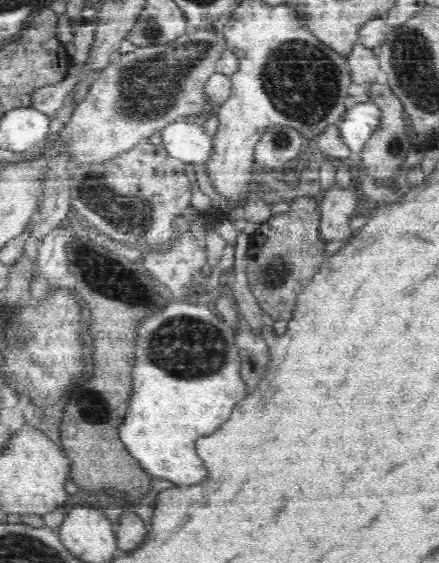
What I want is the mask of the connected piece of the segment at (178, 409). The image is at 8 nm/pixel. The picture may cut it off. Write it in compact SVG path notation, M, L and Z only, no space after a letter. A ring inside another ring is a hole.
M170 302L158 316L150 316L150 320L144 320L137 328L137 350L134 355L138 356L138 372L134 372L133 376L138 376L138 384L133 384L134 400L129 400L129 414L125 418L125 422L121 428L121 441L125 444L126 450L130 456L134 457L141 464L141 467L150 473L152 477L162 478L176 482L176 484L198 484L202 480L208 478L209 469L204 466L203 460L197 453L197 440L202 436L208 436L212 432L216 432L230 416L234 407L238 402L245 400L249 394L246 393L246 383L241 377L241 352L238 351L236 329L220 320L216 314L207 305L190 304L188 302Z

